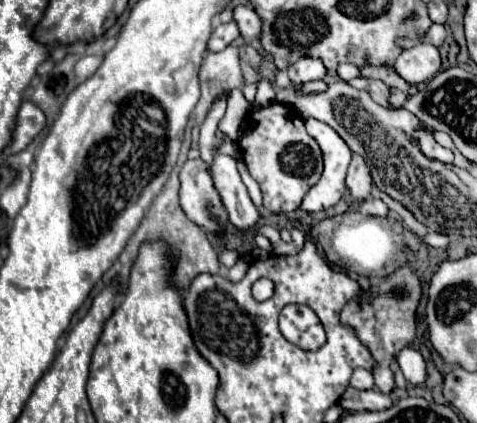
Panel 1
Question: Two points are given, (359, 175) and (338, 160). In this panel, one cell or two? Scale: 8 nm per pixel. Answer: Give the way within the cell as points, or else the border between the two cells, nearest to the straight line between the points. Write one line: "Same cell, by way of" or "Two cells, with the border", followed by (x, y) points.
Two cells, with the border (347, 194), (347, 185), (345, 184), (345, 180), (350, 163), (352, 162), (352, 154)

